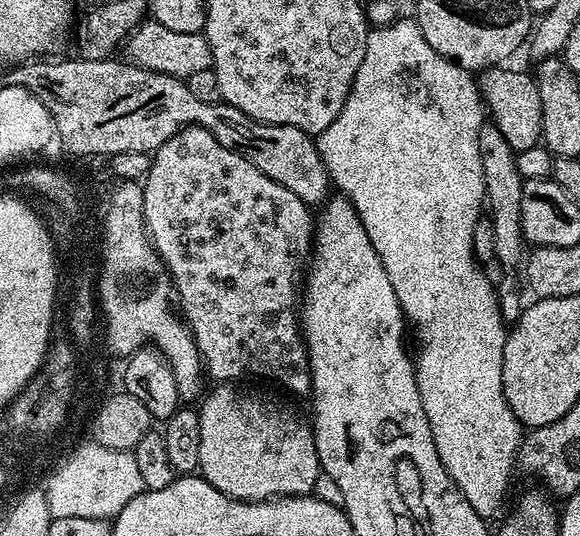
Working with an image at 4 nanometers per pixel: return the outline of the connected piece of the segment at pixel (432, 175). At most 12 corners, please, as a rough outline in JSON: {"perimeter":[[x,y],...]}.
{"perimeter":[[369,29],[315,139],[405,319],[434,448],[485,520],[522,427],[472,253],[473,71]]}

